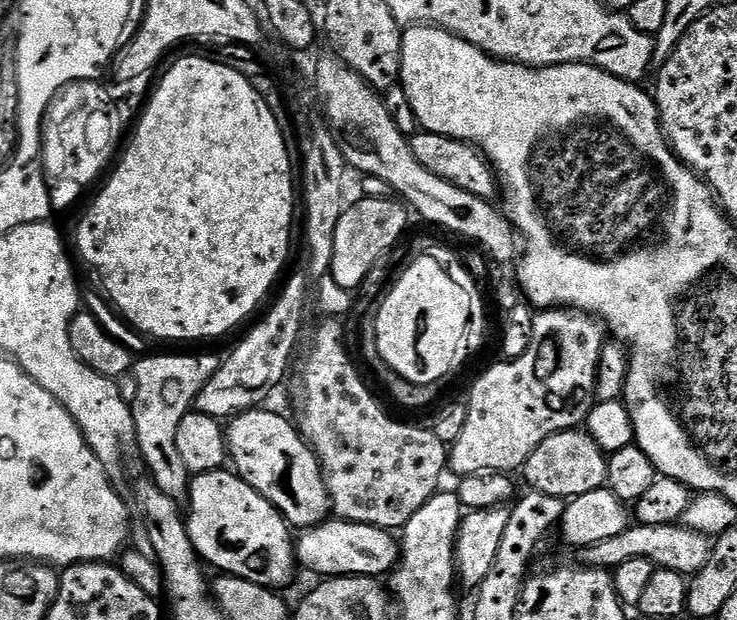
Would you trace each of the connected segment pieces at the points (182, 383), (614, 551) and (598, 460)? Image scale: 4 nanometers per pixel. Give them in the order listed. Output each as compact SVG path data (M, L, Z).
M148 356L134 364L136 400L131 401L136 427L135 451L144 452L147 473L164 494L177 502L188 495L190 473L186 462L178 454L178 422L193 407L196 395L205 380L218 370L221 357L217 356Z
M633 523L622 534L614 538L606 538L594 546L583 549L583 563L594 568L607 568L615 570L622 566L629 558L650 558L657 568L669 568L680 572L685 578L695 576L712 553L713 541L707 535L696 529L687 528L683 523L667 524L666 526L646 526L645 524Z
M571 428L565 432L550 434L530 454L522 475L529 489L552 496L571 498L578 494L590 494L608 483L608 456L587 430Z

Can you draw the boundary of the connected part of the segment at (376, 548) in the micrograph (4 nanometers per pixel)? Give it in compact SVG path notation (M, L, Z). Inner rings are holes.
M329 518L295 537L296 558L301 569L317 572L317 577L374 576L391 573L400 561L400 540L389 529L353 520Z

